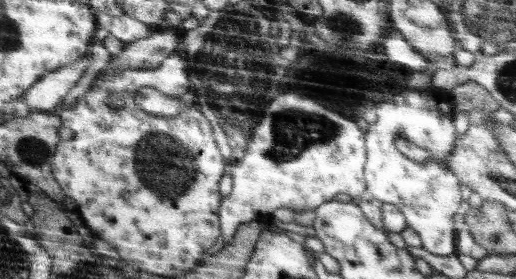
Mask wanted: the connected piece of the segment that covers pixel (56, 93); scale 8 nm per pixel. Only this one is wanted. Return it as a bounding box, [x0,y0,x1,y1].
[17,54,90,111]

